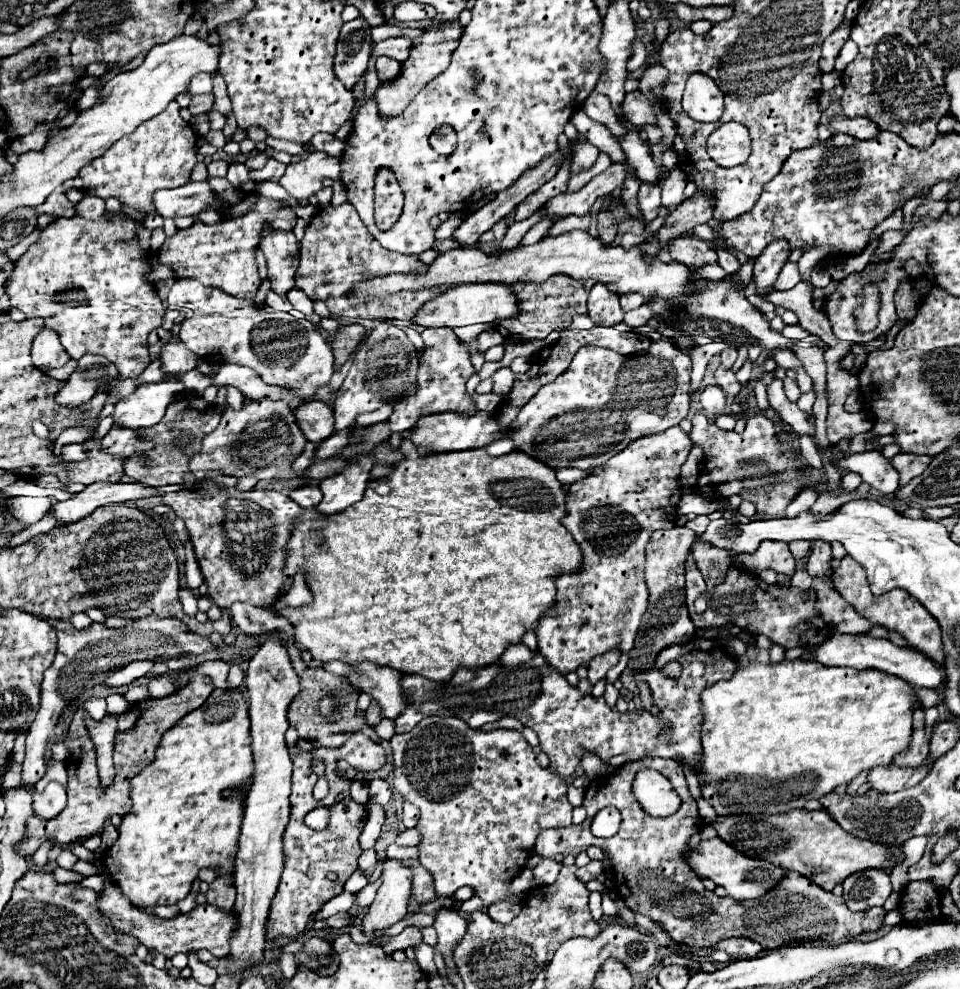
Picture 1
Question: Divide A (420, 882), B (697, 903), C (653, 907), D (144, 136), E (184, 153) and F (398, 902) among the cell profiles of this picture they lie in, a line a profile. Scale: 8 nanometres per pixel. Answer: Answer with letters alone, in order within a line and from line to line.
A
B C
D E
F

